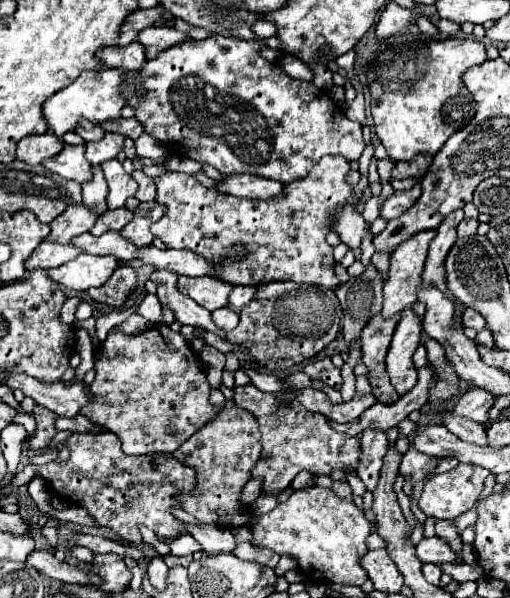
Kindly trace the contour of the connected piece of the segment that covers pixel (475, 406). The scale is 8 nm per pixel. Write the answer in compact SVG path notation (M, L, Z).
M473 388L473 390L467 390L459 402L455 404L455 408L451 410L453 414L457 416L463 416L463 418L469 418L469 420L475 420L475 422L487 422L487 412L493 404L493 394L481 390L481 388Z

